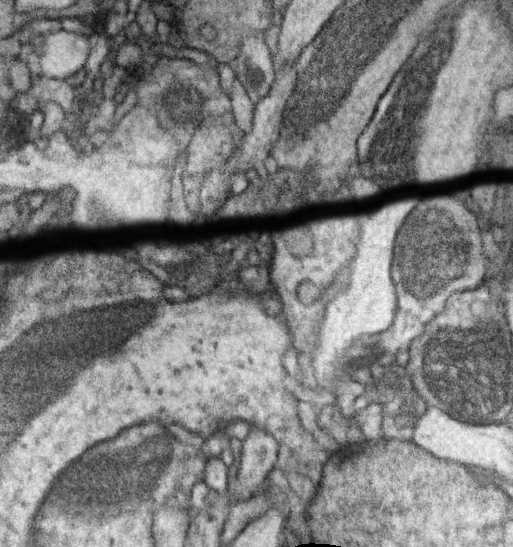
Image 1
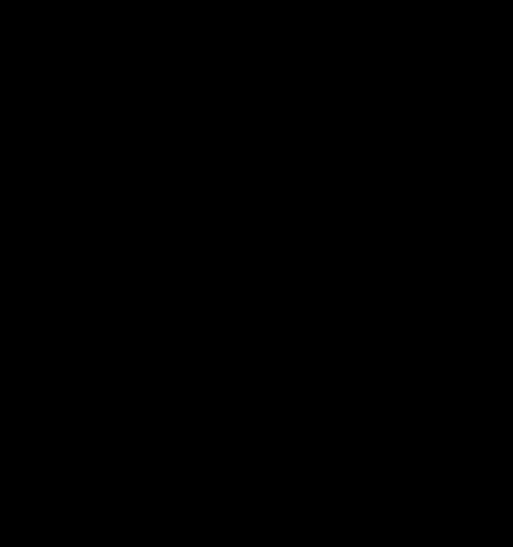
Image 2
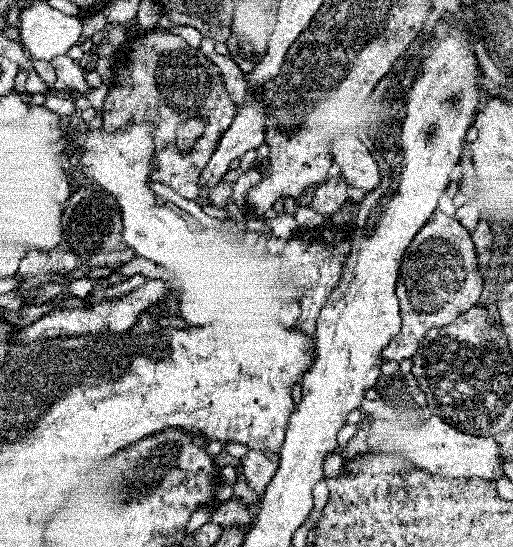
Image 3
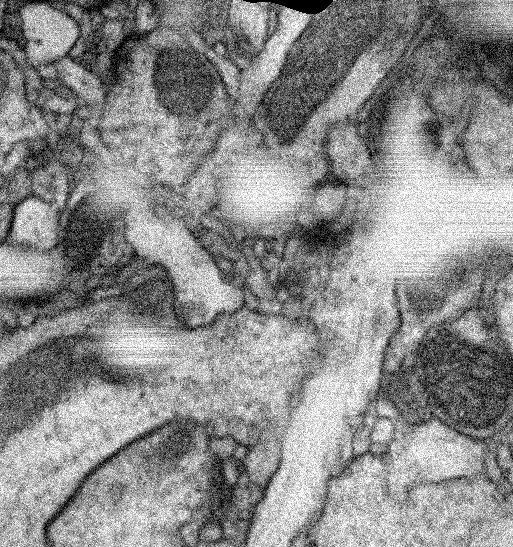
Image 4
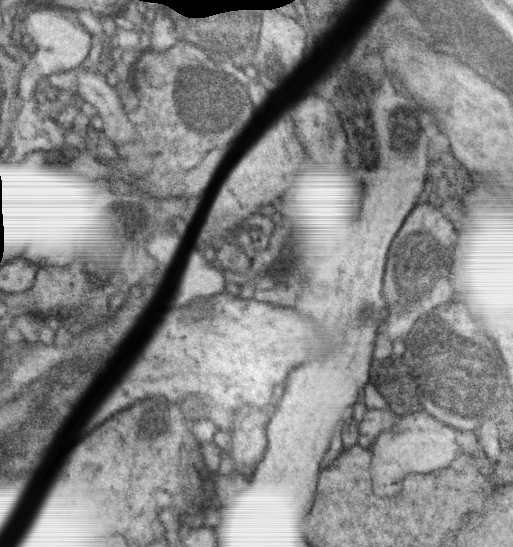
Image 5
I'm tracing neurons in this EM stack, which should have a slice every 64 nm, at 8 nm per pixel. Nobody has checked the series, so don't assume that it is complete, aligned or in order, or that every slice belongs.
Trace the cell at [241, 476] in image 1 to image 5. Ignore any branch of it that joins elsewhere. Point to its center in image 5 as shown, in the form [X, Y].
[249, 440]

